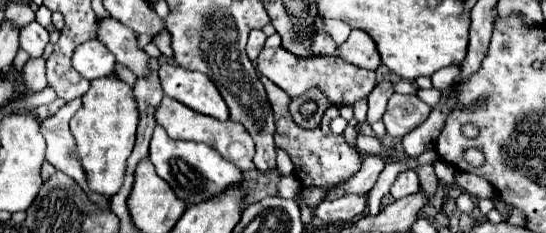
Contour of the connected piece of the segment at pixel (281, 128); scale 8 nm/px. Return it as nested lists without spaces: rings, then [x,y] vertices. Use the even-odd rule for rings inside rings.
[[[261,77],[261,81],[265,85],[269,103],[271,103],[273,113],[275,113],[275,125],[277,125],[275,145],[279,149],[283,149],[291,157],[291,161],[295,165],[295,175],[301,179],[303,187],[331,187],[331,185],[339,183],[341,179],[349,179],[353,173],[359,171],[359,167],[361,167],[359,153],[355,149],[351,149],[341,135],[333,135],[329,131],[329,122],[332,118],[340,116],[337,106],[331,106],[326,110],[319,127],[315,127],[315,129],[301,129],[291,119],[291,113],[289,113],[291,97],[281,87],[271,83],[267,77]]]

